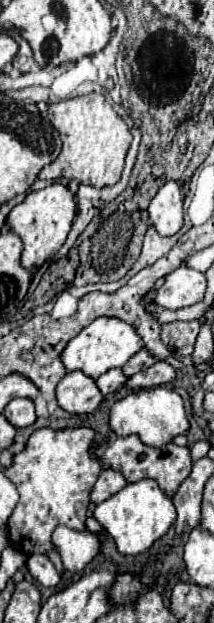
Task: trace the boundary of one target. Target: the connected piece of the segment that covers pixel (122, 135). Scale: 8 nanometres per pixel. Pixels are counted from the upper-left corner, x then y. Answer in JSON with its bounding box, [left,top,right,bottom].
[40,93,132,187]

